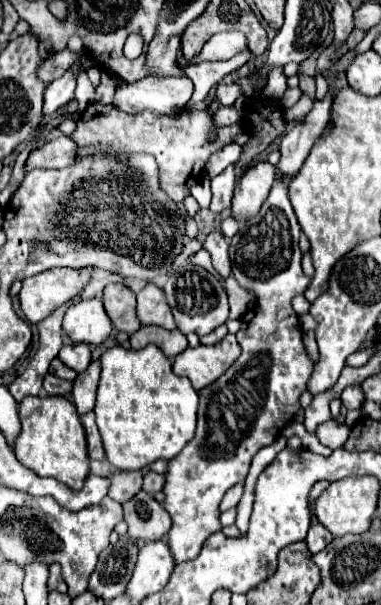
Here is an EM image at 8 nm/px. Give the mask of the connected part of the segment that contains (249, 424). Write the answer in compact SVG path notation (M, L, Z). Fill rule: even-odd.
M276 172L276 180L260 212L250 220L246 220L230 242L232 274L242 288L252 290L256 294L256 304L242 316L242 328L236 334L238 344L242 346L240 358L220 380L200 390L196 436L176 458L168 462L166 484L164 484L164 494L166 494L164 508L172 516L172 528L170 536L166 536L166 542L174 554L176 564L196 558L200 554L204 540L210 534L222 530L222 524L218 522L220 516L218 504L222 496L238 482L244 482L254 454L260 448L270 446L286 428L286 424L296 416L296 412L300 410L300 394L306 390L308 378L312 376L314 370L314 364L308 358L306 348L302 344L302 330L298 316L292 308L292 298L304 294L310 280L304 276L300 266L302 260L302 252L298 248L300 226L296 222L292 204L288 200L290 180L292 178L280 178L280 172Z

